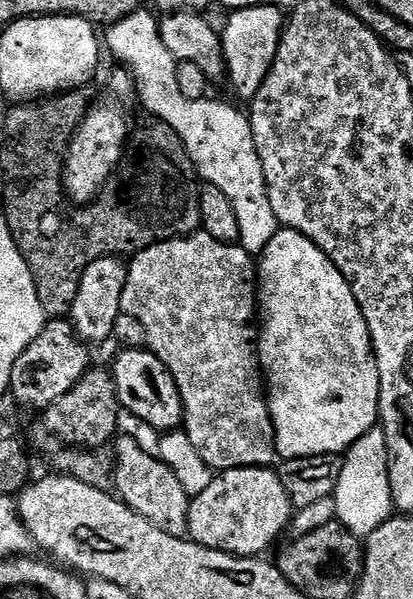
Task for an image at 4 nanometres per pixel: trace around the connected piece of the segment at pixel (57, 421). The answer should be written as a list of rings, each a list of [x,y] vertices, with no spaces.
[[[107,367],[95,368],[85,372],[73,388],[62,394],[62,398],[43,409],[44,432],[52,440],[60,439],[61,445],[100,450],[103,444],[111,445],[117,435],[122,409],[116,383]]]

